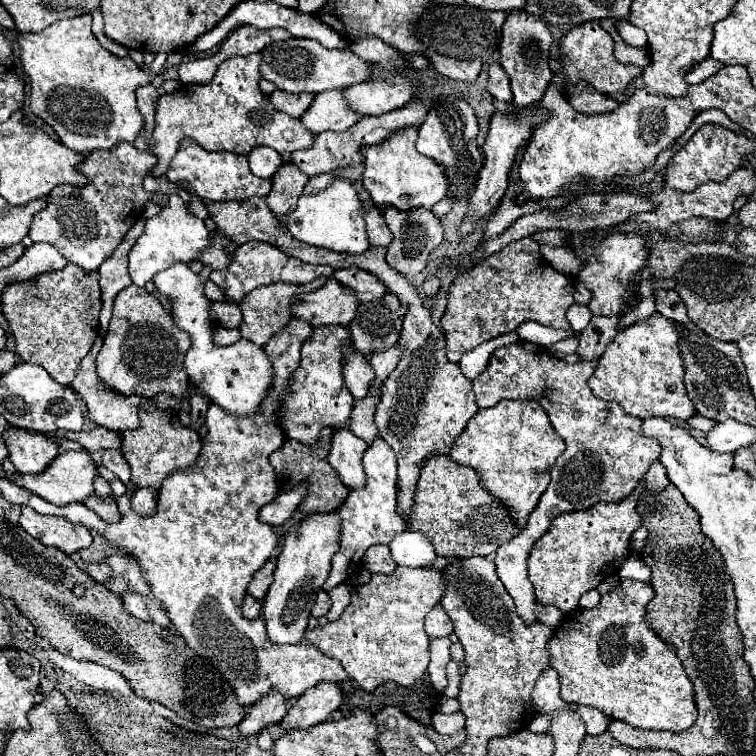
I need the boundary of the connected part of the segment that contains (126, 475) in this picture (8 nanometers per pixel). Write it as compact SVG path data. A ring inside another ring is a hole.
M120 449L104 450L102 464L125 485L130 481L131 471Z

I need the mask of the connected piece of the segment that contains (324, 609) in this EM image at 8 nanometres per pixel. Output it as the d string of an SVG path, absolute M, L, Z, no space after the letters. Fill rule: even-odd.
M318 591L316 603L314 603L310 615L318 619L318 617L324 617L328 613L328 609L330 609L330 597L328 597L328 593L326 591Z

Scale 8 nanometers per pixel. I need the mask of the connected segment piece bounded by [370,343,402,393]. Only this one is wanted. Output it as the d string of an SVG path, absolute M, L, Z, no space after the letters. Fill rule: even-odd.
M396 343L396 345L392 345L390 349L386 349L386 351L374 351L372 355L370 355L370 365L374 367L374 371L376 371L376 379L374 379L374 383L372 383L372 393L376 393L376 389L386 381L386 377L394 371L394 367L398 365L398 361L400 361L400 357L402 357L402 347Z

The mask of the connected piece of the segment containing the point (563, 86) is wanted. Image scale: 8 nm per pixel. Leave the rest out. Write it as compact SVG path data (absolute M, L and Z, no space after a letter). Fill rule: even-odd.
M588 21L582 23L578 27L572 27L560 41L558 45L558 61L562 65L560 73L554 73L554 77L550 79L550 85L558 87L558 91L568 99L574 93L576 83L584 81L588 83L594 91L602 93L602 95L610 95L610 93L624 93L626 87L630 85L630 81L638 75L642 75L643 69L634 67L634 65L622 65L616 57L614 57L614 39L608 35L608 31L604 31L600 27L598 21Z

